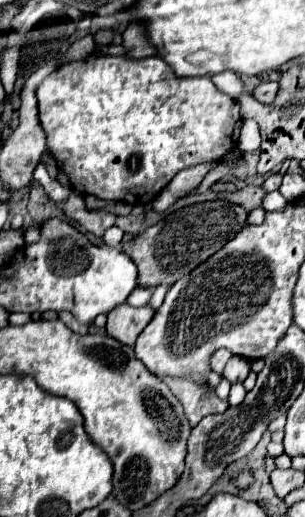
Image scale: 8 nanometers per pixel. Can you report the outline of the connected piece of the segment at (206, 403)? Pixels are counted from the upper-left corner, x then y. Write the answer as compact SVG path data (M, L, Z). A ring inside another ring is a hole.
M173 377L167 379L167 385L177 395L181 405L185 407L185 415L189 417L193 427L205 415L223 413L229 407L229 401L227 399L219 399L215 395L215 391L207 391L207 385L203 389L195 381L183 381L183 379L173 379Z

